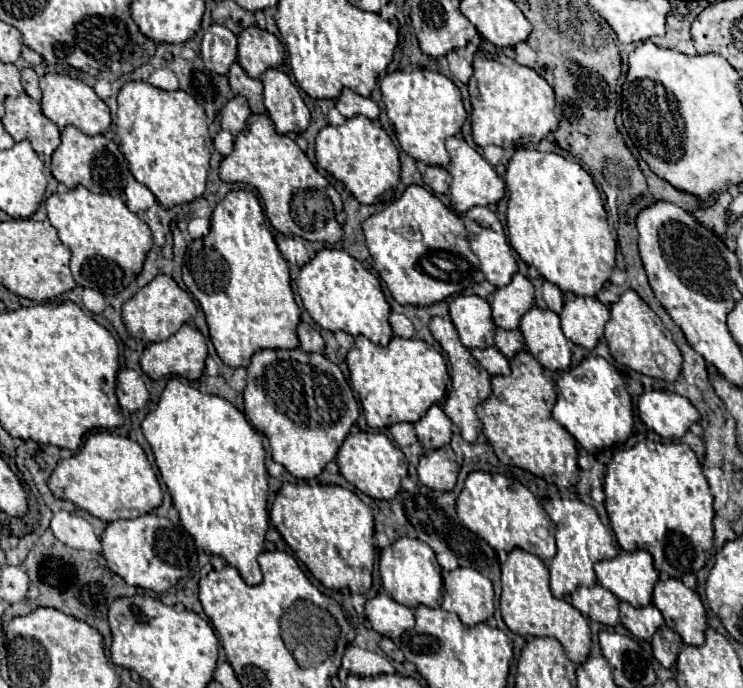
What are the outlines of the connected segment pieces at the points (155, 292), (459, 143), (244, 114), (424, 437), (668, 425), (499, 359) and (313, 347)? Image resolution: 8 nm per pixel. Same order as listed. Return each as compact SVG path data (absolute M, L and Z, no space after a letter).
M160 274L150 284L140 288L130 300L122 306L122 320L128 328L128 332L134 338L142 338L148 342L160 342L172 336L184 322L188 322L196 314L196 302L194 298L182 290L172 276Z
M452 136L446 140L446 148L450 154L448 172L452 174L450 184L450 204L458 214L468 212L472 206L490 206L496 204L504 196L504 180L496 174L496 170L472 148L464 142L464 138Z
M234 96L224 108L222 108L222 128L232 132L234 136L246 128L246 122L252 114L248 100L244 96Z
M436 404L426 412L426 416L422 416L422 420L418 420L414 424L414 428L416 428L420 444L428 452L436 450L436 448L442 448L444 444L450 444L452 422L444 414L444 410Z
M648 390L638 400L642 422L662 438L682 438L700 414L688 398L668 390Z
M490 346L490 348L474 348L472 350L472 356L494 376L494 374L510 374L510 362L508 358L496 348L496 346Z
M306 322L298 324L298 340L300 340L300 348L304 352L324 352L324 340L322 340L320 332L314 330Z

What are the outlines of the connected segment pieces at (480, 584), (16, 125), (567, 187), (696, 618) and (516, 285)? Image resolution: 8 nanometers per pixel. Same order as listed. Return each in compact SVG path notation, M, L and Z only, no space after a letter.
M474 568L442 571L442 608L454 612L466 626L486 622L495 612L492 582Z
M28 94L6 98L6 116L2 118L2 124L16 142L28 140L44 162L50 160L60 144L58 126L42 114L40 104Z
M534 148L516 150L506 166L506 186L510 192L508 200L508 236L512 248L528 264L536 266L540 276L556 284L562 292L572 292L576 296L596 296L610 280L616 264L616 240L610 232L604 202L592 176L572 160L566 160L554 152L538 152Z
M668 578L664 582L660 580L654 586L652 602L662 612L666 624L670 624L670 628L682 636L684 644L704 644L704 630L708 628L706 610L694 590L676 578Z
M516 272L508 286L498 288L494 292L494 296L490 298L490 306L492 306L492 318L496 326L504 330L518 328L522 316L534 306L532 282L520 272Z

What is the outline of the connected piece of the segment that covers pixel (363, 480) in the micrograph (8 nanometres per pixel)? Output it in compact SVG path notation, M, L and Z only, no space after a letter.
M358 432L350 434L336 456L340 474L356 486L360 492L376 500L392 500L400 490L400 480L408 474L408 460L402 450L388 440L382 432Z

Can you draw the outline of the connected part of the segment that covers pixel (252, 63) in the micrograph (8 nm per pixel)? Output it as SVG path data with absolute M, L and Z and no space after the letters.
M250 26L238 36L238 64L250 78L260 78L268 68L278 68L284 54L286 48L280 40L258 26Z

